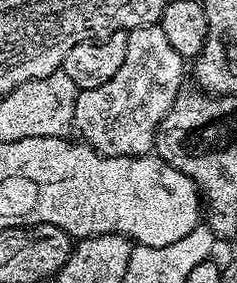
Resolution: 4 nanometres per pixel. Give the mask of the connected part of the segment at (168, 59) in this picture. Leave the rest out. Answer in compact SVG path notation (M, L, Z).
M159 25L152 27L135 27L127 34L127 53L123 57L123 65L119 73L107 81L107 85L99 85L99 89L78 91L75 101L75 117L72 130L77 131L76 138L86 147L93 147L100 155L111 157L131 157L147 155L154 150L157 141L157 126L167 117L171 105L177 100L183 89L181 78L187 75L187 63L167 41L163 29Z

